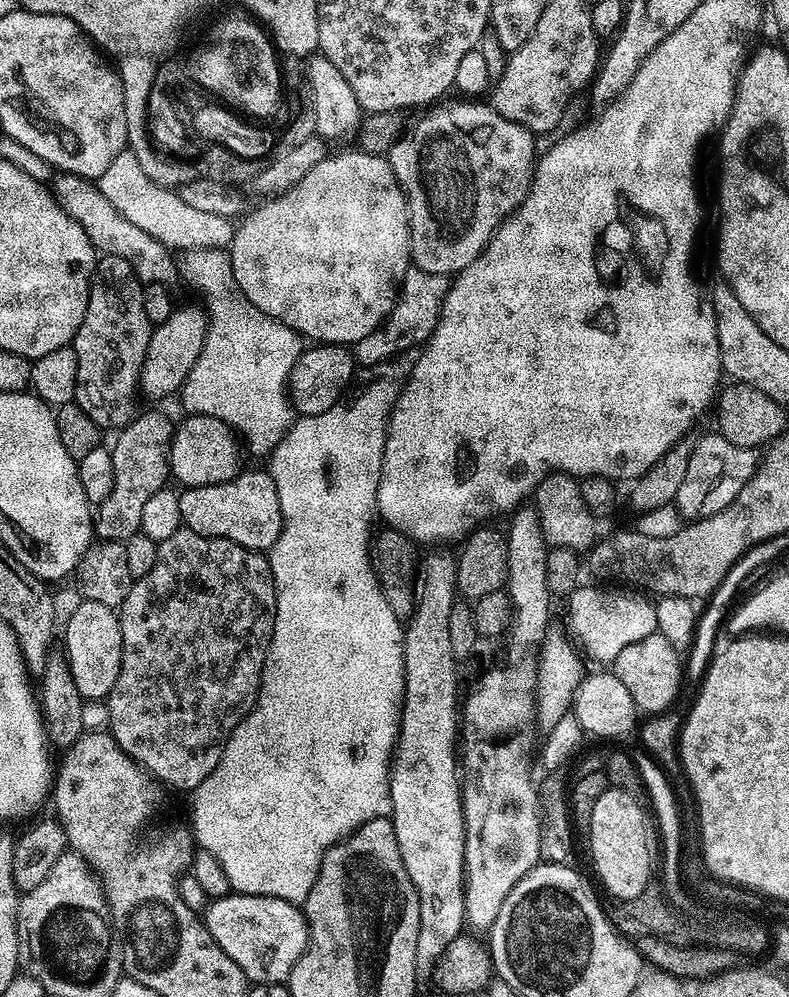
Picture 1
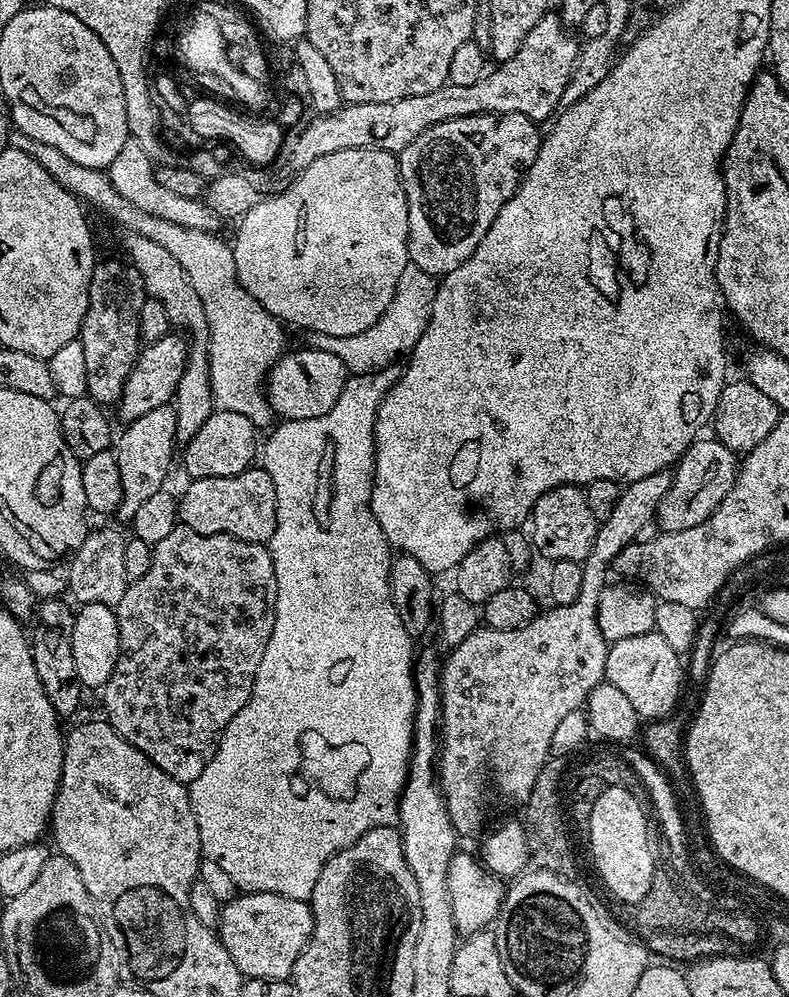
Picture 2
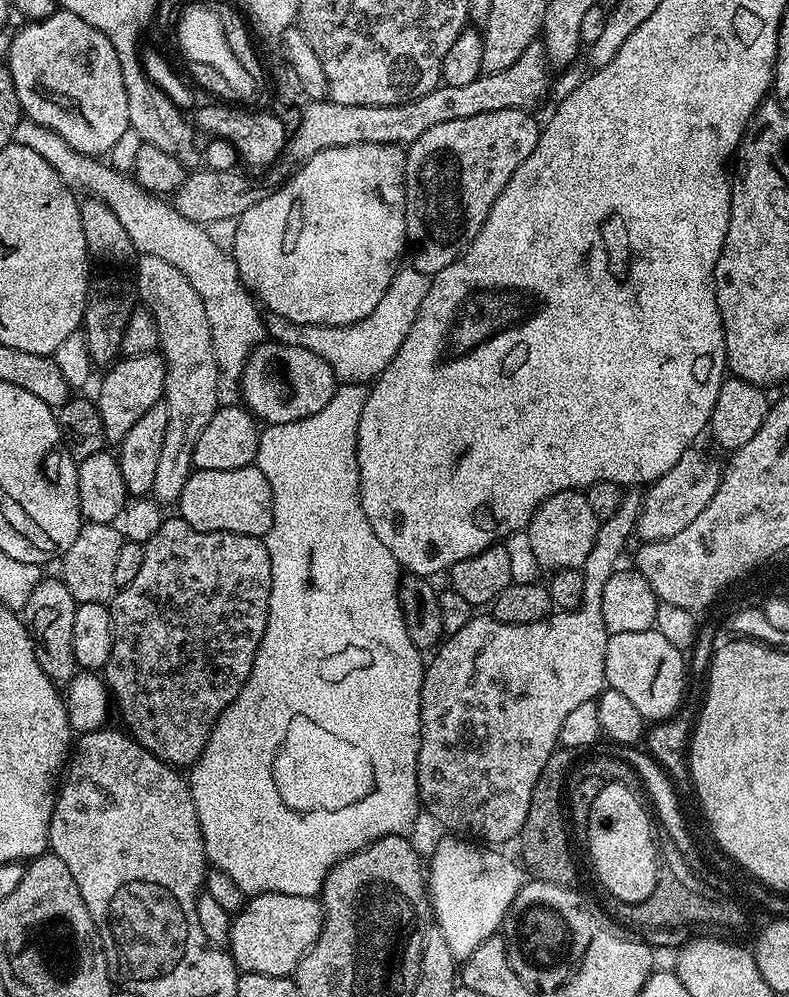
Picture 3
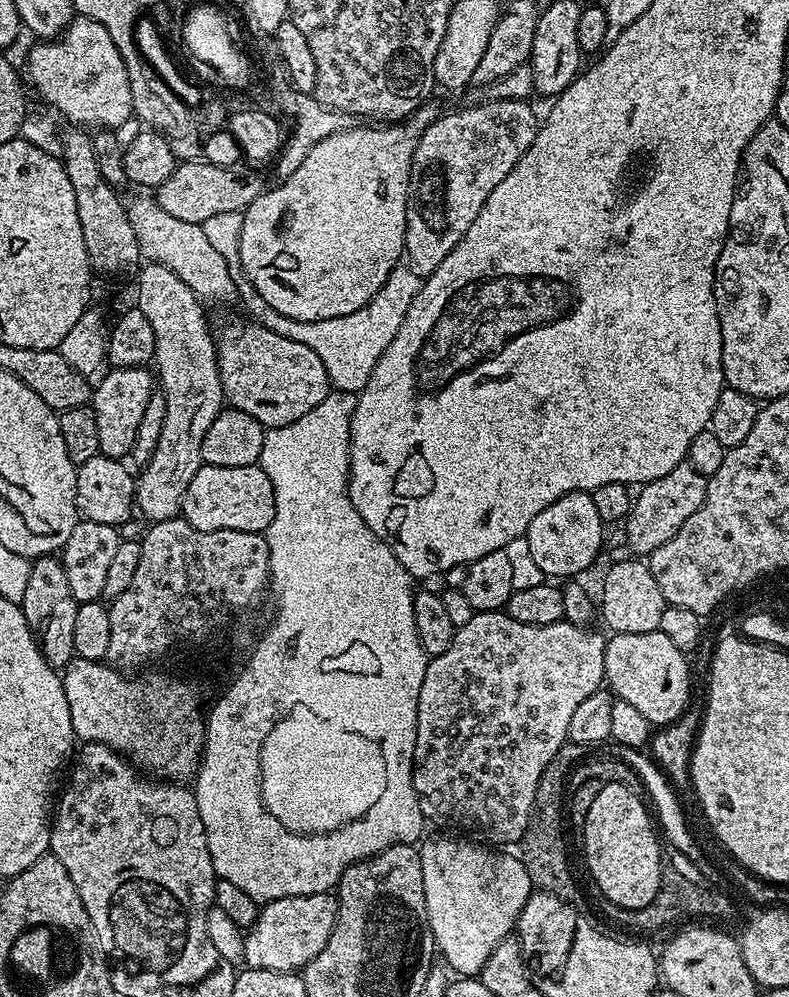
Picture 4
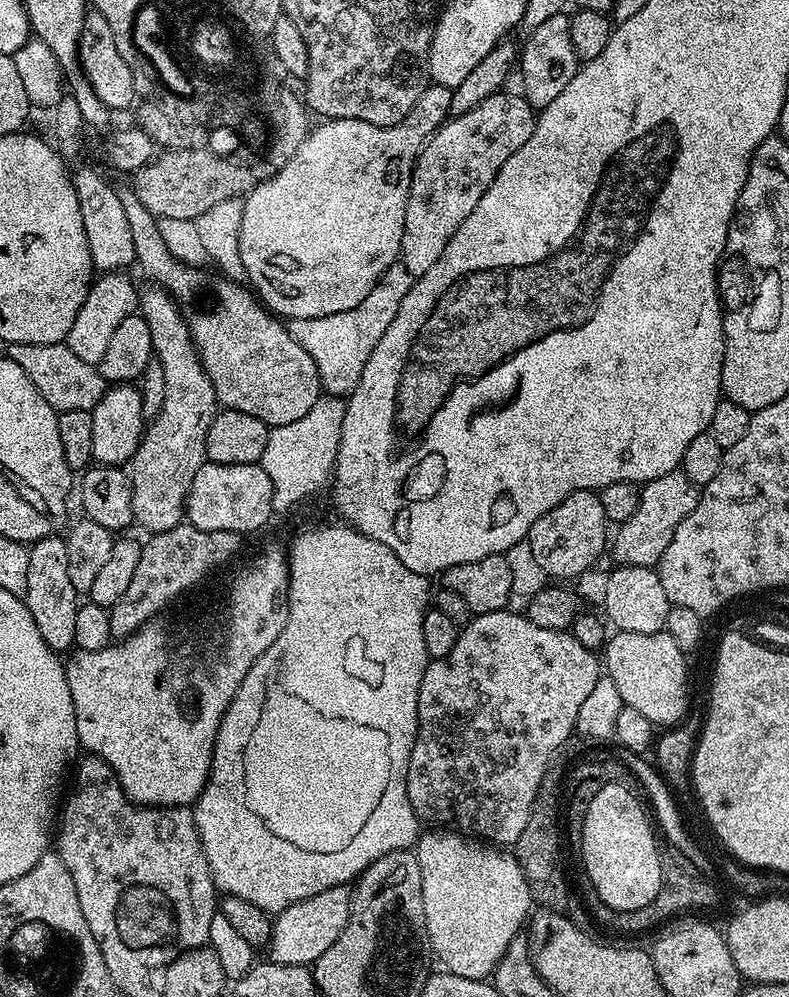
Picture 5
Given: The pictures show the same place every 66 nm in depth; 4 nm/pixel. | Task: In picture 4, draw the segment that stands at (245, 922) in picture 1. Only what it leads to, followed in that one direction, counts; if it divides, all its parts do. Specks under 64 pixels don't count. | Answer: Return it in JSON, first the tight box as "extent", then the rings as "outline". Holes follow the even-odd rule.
{"extent":[243,892,339,972],"outline":[[[332,892],[267,901],[255,924],[247,929],[243,963],[249,968],[265,968],[271,972],[303,970],[313,958],[322,954],[322,946],[326,946],[336,925],[339,905],[339,899]]]}

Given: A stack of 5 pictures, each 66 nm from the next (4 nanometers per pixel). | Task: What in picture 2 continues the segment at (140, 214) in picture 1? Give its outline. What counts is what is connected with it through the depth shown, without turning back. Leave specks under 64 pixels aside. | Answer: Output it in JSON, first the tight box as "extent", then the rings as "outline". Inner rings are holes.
{"extent":[106,138,218,232],"outline":[[[129,138],[122,150],[118,150],[118,158],[114,158],[114,162],[106,171],[114,190],[122,194],[124,203],[132,205],[139,212],[202,232],[211,232],[217,227],[215,224],[218,223],[218,217],[208,208],[207,203],[198,198],[178,198],[178,194],[166,190],[166,186],[158,182],[152,159],[146,154],[146,150],[142,150],[142,146],[138,146],[136,140]]]}

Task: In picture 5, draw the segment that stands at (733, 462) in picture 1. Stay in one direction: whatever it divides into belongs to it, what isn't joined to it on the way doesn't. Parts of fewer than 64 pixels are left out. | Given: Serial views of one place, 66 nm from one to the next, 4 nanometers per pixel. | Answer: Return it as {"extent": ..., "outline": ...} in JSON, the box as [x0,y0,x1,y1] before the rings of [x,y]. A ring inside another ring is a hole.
{"extent":[610,470,700,568],"outline":[[[683,470],[648,481],[640,488],[638,510],[634,510],[634,515],[615,529],[610,552],[617,556],[620,564],[643,568],[659,565],[666,546],[670,546],[670,538],[674,538],[674,530],[678,530],[682,518],[686,518],[699,501],[700,488],[688,480]]]}

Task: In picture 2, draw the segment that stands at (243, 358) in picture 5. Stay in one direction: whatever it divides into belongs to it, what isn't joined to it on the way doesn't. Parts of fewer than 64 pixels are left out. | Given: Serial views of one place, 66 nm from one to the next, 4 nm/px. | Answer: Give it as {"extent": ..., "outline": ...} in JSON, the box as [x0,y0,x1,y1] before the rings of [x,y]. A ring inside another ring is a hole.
{"extent":[266,346,350,421],"outline":[[[307,346],[301,348],[301,352],[285,351],[268,372],[266,399],[281,421],[318,418],[318,414],[326,414],[326,410],[338,402],[338,394],[342,394],[342,386],[346,386],[350,375],[334,354]]]}

